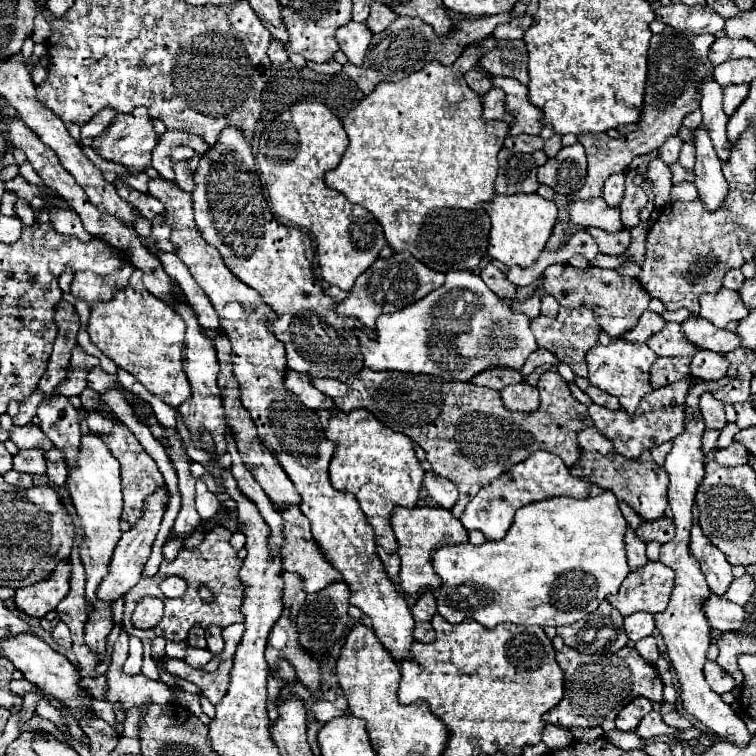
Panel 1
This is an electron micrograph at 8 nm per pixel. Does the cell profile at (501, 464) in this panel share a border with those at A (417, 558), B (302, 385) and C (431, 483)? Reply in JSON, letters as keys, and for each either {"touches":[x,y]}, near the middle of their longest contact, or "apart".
{"A":{"touches":[453,514]},"B":{"touches":[323,393]},"C":{"touches":[451,482]}}

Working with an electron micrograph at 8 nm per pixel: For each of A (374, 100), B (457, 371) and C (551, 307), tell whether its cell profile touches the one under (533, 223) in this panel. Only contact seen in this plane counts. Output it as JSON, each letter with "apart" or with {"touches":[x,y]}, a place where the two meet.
{"A":{"touches":[490,221]},"B":"apart","C":"apart"}

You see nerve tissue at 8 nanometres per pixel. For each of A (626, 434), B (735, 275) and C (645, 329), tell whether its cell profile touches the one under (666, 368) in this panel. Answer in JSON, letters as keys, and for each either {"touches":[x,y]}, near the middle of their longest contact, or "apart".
{"A":{"touches":[672,383]},"B":"apart","C":"apart"}

